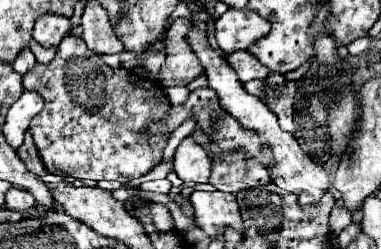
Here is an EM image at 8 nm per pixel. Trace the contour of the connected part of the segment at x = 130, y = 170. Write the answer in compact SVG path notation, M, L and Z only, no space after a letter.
M64 38L58 46L56 58L50 64L38 64L22 76L24 90L36 92L44 100L44 108L38 116L34 116L30 124L30 134L38 148L38 154L48 172L58 176L72 178L90 178L90 180L118 180L120 184L128 184L134 178L148 174L154 166L162 162L162 150L168 142L166 134L148 136L142 132L142 126L150 118L160 118L168 112L170 102L164 94L164 88L150 78L136 78L132 72L124 68L108 68L108 66L86 66L84 58L88 56L82 40Z

